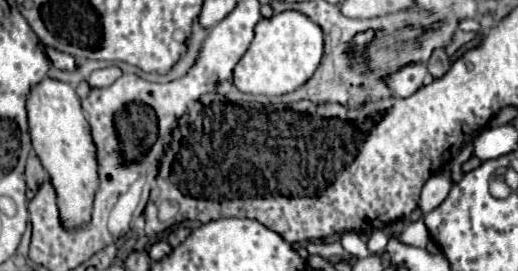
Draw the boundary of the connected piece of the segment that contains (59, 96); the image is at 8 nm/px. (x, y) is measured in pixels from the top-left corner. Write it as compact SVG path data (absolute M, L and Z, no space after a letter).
M45 77L31 87L27 113L33 149L43 167L49 171L53 187L57 187L61 219L65 219L69 227L77 227L77 223L85 223L85 219L89 219L89 211L93 209L93 197L97 191L95 147L91 141L89 123L81 111L81 101L69 83Z

